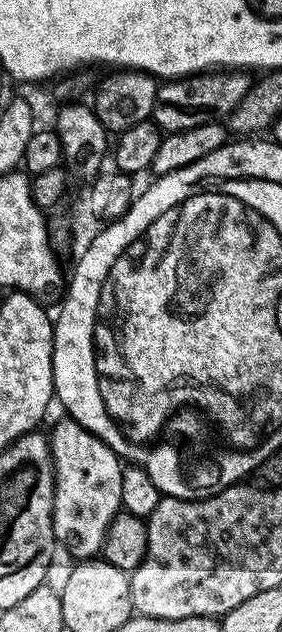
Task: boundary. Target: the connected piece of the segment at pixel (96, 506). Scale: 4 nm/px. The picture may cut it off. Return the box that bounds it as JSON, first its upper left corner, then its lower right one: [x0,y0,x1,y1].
[48,417,123,560]

